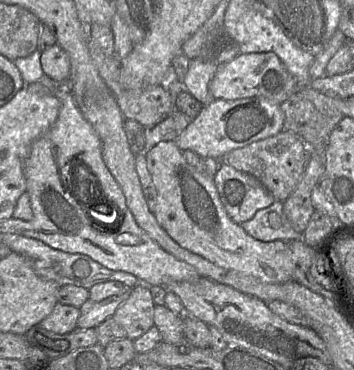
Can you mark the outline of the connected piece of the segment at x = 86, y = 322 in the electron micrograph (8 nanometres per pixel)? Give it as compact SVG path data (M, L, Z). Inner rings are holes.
M132 288L115 296L108 297L102 301L92 301L90 298L79 308L80 317L77 322L77 329L96 328L109 317L113 317L120 305L127 300Z

